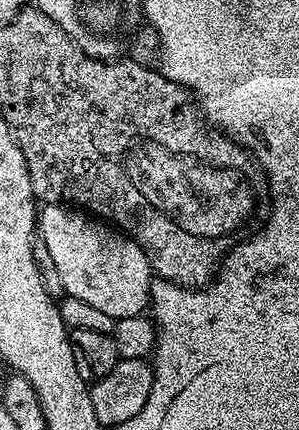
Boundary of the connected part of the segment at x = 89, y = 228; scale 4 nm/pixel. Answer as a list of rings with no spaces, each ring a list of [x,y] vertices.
[[[47,204],[37,213],[36,228],[52,254],[66,295],[88,302],[114,321],[141,316],[150,302],[153,269],[144,250],[125,232],[70,206]]]

